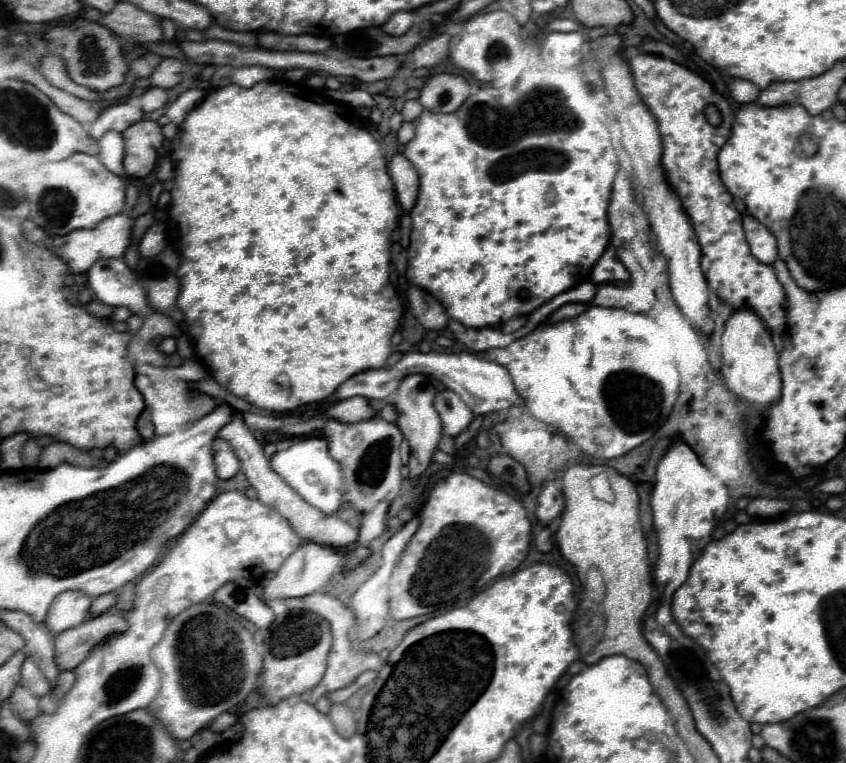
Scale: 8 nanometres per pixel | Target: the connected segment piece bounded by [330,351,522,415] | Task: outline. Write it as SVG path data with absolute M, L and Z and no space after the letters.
M462 351L461 353L392 353L382 369L370 369L364 373L358 373L350 377L346 383L342 383L336 393L330 397L330 403L348 399L348 397L366 397L366 399L386 399L390 401L392 395L396 393L400 381L406 375L412 373L422 373L428 377L434 377L442 381L450 391L458 393L458 397L472 409L474 415L486 415L492 411L500 411L506 407L520 405L522 399L514 389L512 377L508 369L498 363L488 359L485 353L473 353Z

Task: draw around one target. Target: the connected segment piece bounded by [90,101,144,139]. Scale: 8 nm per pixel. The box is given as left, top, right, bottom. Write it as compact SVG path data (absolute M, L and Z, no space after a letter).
M124 101L124 103L118 103L118 105L106 107L100 113L100 117L90 125L90 135L94 139L100 139L110 129L122 133L128 125L140 121L142 117L144 117L142 107L136 105L136 103L130 103L130 101Z

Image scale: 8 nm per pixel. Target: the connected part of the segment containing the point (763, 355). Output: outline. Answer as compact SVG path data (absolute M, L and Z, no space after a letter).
M738 309L726 321L726 331L722 335L722 379L726 387L742 401L772 405L780 399L782 379L778 369L778 353L774 349L770 331L750 309Z

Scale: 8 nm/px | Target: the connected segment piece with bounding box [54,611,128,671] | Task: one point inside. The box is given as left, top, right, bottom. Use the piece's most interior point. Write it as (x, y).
(74, 644)

